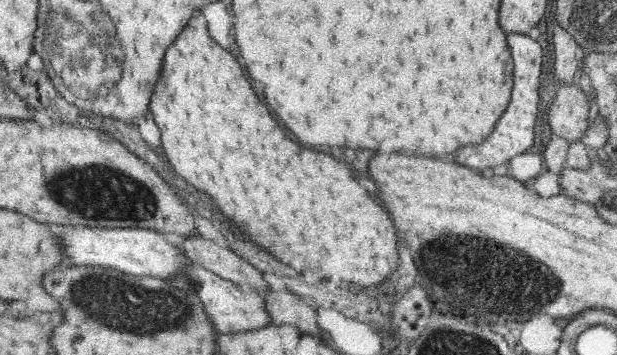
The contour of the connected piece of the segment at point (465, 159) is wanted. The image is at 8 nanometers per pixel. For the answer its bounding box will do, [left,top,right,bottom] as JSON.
[455,33,543,171]

